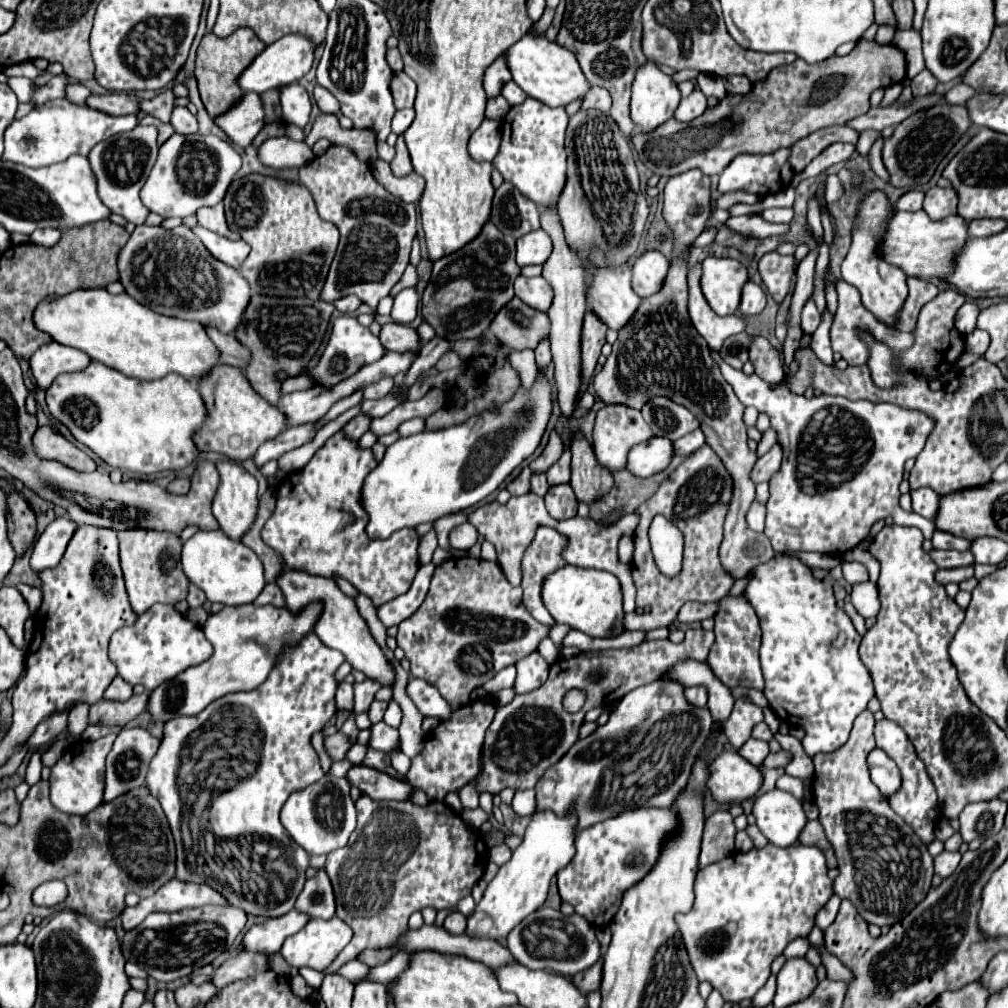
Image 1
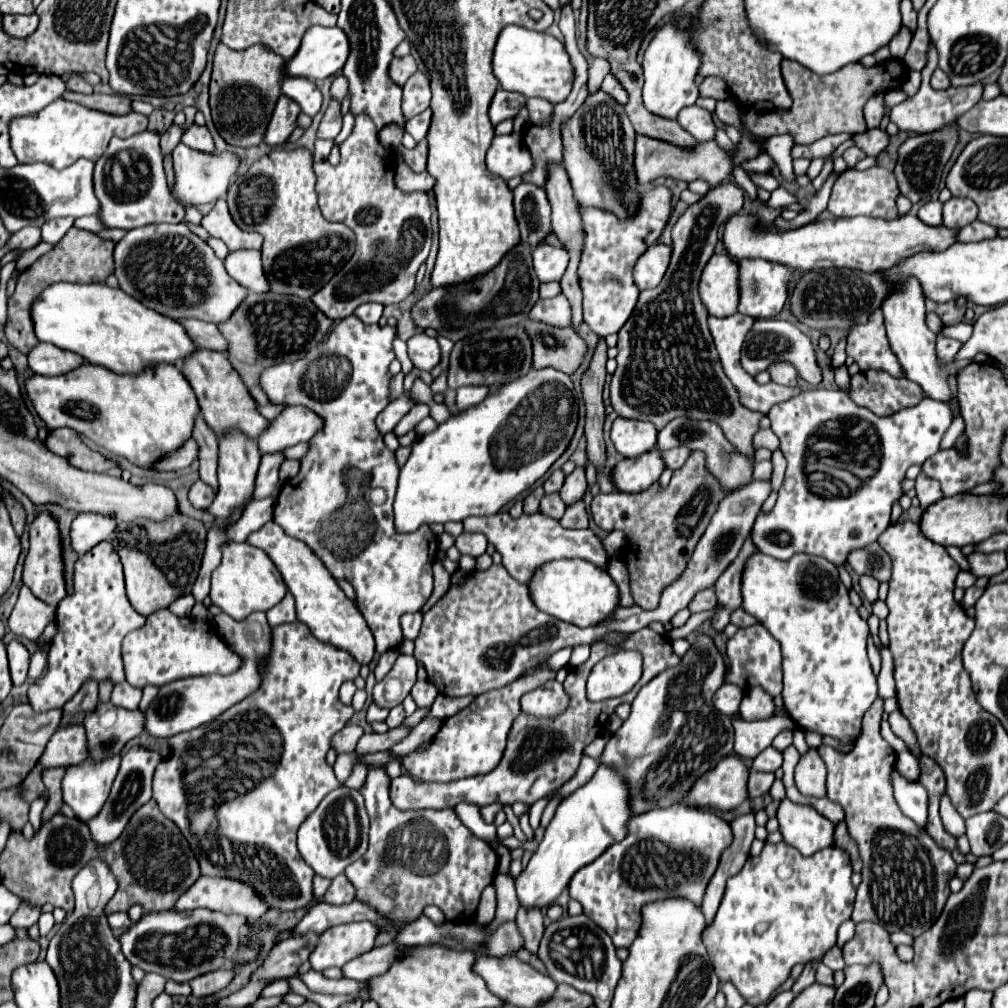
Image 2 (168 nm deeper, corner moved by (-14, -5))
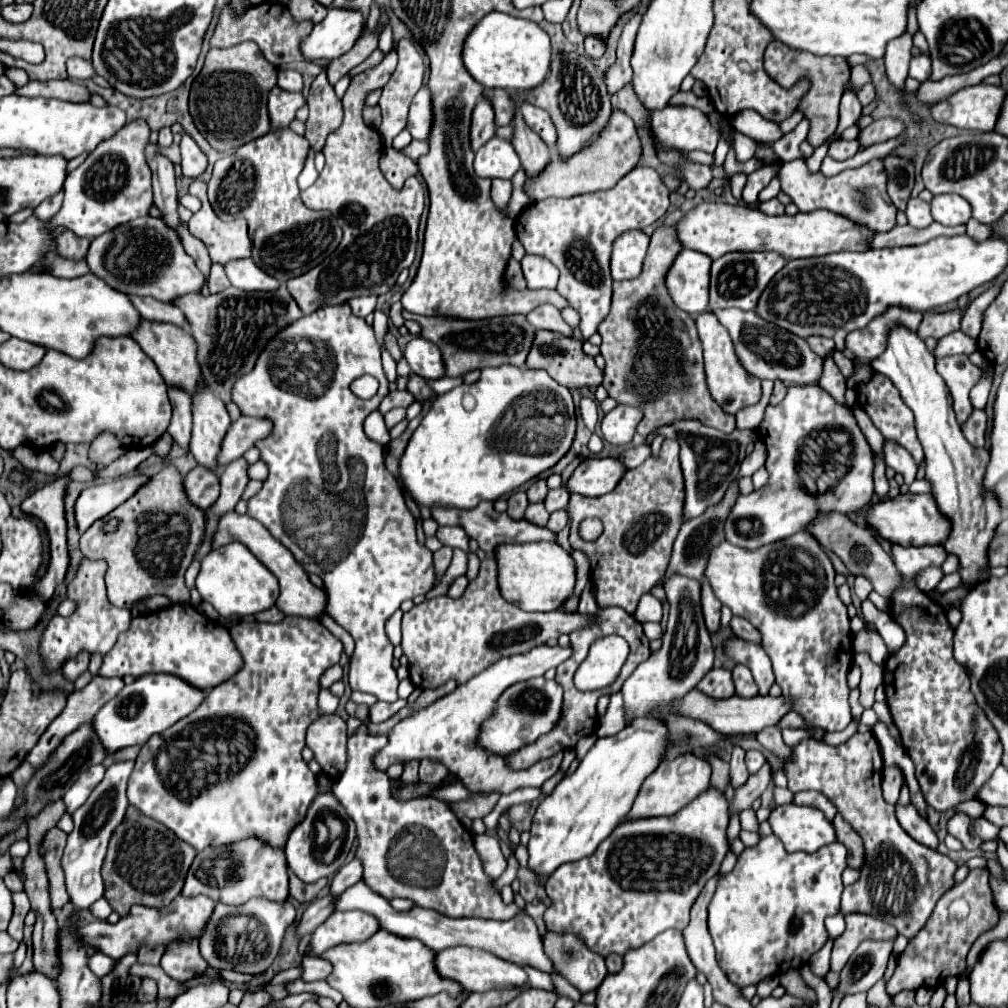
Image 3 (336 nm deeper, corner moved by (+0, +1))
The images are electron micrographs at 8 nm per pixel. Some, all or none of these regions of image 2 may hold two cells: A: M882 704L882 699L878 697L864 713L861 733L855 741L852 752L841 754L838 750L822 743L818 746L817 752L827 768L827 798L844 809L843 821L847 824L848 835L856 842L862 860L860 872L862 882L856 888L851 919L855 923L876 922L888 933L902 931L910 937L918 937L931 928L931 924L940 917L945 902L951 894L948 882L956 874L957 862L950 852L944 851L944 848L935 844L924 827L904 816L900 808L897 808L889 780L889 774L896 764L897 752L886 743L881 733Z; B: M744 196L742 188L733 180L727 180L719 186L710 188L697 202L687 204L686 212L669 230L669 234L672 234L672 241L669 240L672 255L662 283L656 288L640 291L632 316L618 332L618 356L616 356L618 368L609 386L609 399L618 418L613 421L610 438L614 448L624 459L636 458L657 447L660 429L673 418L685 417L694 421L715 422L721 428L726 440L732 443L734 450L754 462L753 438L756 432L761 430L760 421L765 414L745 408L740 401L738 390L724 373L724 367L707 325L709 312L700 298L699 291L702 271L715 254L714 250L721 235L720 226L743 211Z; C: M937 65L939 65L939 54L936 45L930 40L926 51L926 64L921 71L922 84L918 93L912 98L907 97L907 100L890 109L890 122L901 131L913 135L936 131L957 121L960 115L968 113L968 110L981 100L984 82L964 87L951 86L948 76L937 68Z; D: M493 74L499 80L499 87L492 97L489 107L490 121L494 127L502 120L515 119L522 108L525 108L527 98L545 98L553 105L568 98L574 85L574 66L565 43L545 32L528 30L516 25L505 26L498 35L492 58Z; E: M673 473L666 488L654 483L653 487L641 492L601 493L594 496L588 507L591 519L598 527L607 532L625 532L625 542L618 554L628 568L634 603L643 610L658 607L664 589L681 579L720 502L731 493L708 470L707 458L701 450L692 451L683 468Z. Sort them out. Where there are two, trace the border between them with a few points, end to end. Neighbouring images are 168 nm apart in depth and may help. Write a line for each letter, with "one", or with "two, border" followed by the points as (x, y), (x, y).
A: one
B: two, border (618, 416), (644, 419), (649, 421), (658, 431)
C: two, border (937, 69), (931, 74), (931, 86), (937, 90), (950, 87)
D: two, border (499, 87), (519, 91), (526, 98)
E: one

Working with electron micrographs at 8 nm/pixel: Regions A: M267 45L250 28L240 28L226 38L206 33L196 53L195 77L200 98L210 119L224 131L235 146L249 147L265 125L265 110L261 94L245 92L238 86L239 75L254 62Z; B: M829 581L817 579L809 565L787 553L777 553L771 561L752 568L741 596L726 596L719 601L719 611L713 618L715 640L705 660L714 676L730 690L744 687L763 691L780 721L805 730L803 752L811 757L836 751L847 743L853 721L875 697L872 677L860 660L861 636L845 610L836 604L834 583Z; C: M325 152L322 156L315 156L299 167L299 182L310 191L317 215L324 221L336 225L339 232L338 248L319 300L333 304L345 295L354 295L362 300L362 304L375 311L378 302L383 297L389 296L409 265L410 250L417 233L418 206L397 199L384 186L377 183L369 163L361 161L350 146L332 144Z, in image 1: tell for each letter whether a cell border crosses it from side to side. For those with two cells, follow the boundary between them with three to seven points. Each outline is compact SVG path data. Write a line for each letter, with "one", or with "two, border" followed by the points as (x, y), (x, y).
A: two, border (245, 92), (240, 99), (215, 120)
B: two, border (741, 596), (751, 605), (758, 618), (761, 632), (758, 656), (764, 682), (763, 690)
C: one

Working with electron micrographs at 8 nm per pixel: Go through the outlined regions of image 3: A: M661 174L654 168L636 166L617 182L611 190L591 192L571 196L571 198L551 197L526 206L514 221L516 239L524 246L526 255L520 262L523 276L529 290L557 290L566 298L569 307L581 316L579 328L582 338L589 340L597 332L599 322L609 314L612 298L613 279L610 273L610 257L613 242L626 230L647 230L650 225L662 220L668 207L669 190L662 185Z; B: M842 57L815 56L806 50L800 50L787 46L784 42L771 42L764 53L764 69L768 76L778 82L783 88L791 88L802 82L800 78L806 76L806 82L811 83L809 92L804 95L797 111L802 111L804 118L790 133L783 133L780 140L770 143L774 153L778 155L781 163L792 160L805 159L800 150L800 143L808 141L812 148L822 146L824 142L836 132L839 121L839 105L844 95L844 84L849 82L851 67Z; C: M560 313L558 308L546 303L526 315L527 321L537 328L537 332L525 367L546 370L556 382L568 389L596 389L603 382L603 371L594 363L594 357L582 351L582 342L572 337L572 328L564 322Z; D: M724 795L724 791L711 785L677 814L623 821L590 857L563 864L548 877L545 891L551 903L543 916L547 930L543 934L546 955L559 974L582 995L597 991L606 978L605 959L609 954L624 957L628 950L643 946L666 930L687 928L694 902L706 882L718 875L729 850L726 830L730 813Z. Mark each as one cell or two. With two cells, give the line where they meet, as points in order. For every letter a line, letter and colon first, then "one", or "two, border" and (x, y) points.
A: two, border (526, 255), (529, 253), (543, 256), (557, 269), (558, 279), (556, 288)
B: two, border (804, 117), (809, 121), (809, 129), (806, 134), (807, 140)
C: two, border (537, 330), (550, 329), (571, 337)
D: two, border (547, 931), (572, 933), (588, 948), (605, 958)

